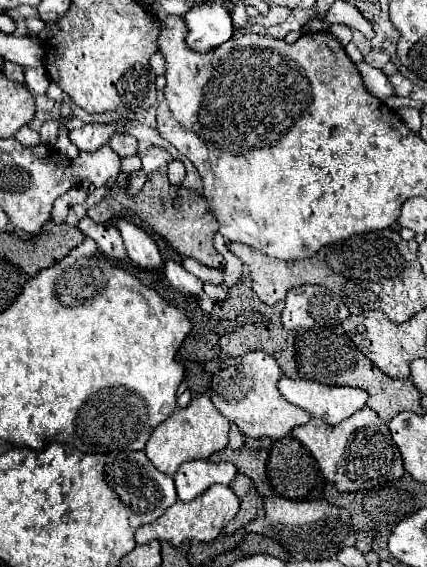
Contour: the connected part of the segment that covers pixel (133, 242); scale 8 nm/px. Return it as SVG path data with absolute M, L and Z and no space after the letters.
M120 219L116 227L122 233L126 253L134 265L144 267L144 269L162 269L164 261L158 251L158 245L142 227L126 219Z

